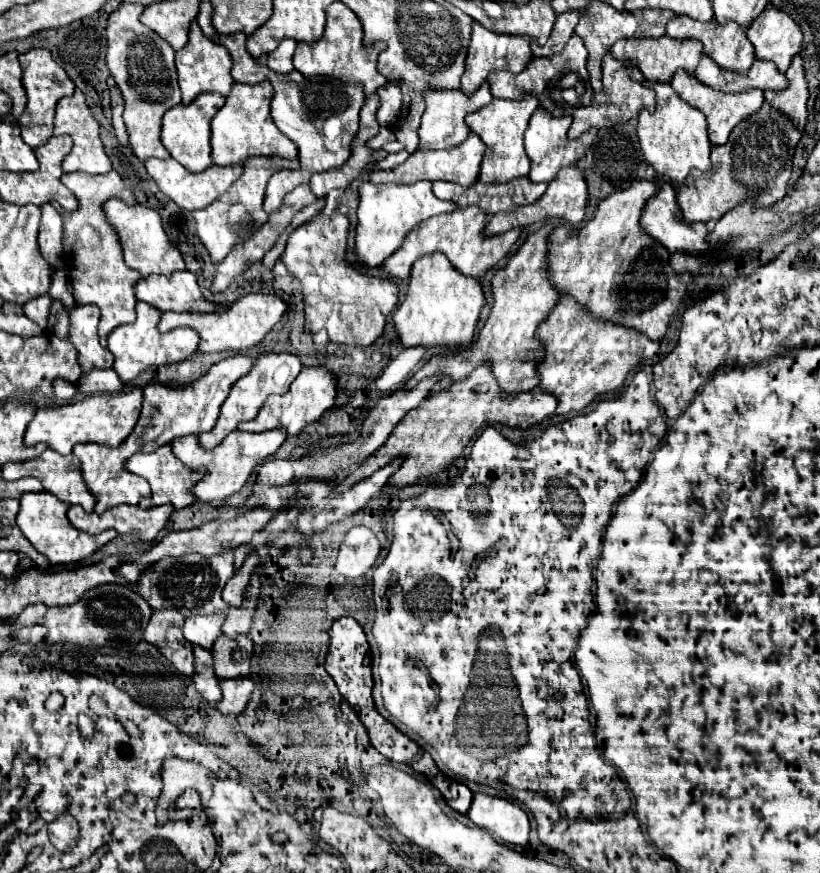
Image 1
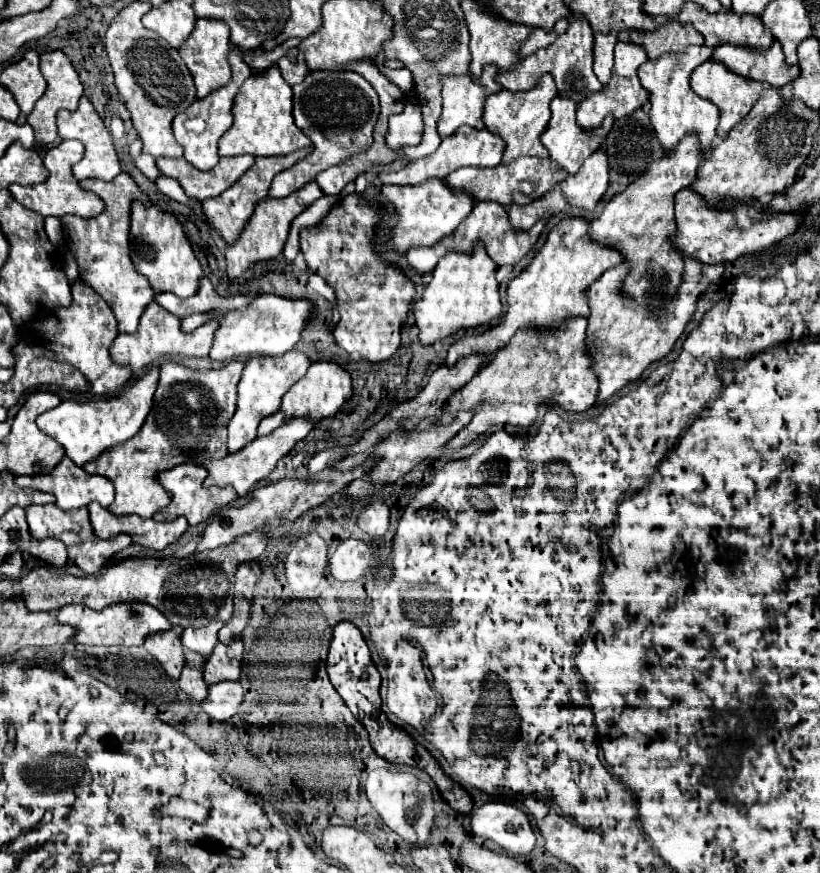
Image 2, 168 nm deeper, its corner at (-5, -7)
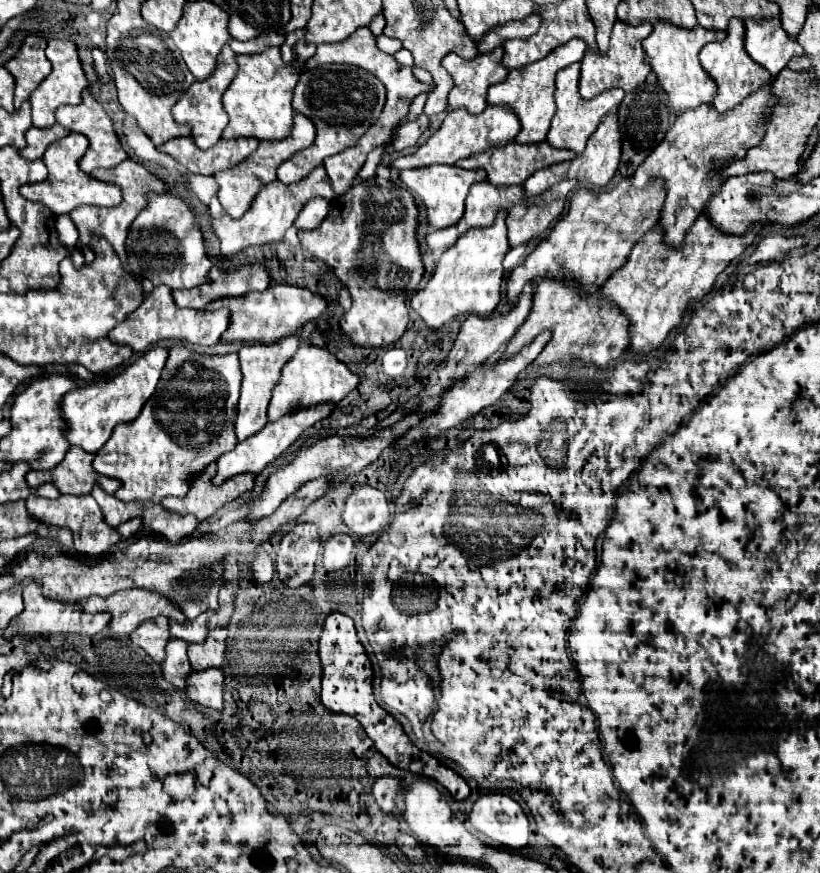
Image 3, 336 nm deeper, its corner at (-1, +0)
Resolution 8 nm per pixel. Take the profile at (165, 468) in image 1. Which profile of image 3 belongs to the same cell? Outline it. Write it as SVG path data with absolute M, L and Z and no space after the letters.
M209 464L205 472L193 476L189 492L185 494L183 502L189 514L197 516L199 522L207 520L211 514L215 514L225 502L241 496L243 492L249 492L253 488L253 474L237 474L231 480L227 480L221 486L213 486L211 478L215 476L215 464Z

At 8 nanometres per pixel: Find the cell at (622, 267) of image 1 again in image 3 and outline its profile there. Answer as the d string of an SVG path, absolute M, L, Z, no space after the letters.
M769 84L761 90L747 96L737 108L717 114L713 106L699 106L695 110L683 112L677 116L673 128L665 134L661 144L645 158L645 162L633 172L631 184L635 188L645 188L647 182L659 180L667 192L665 204L661 208L659 226L665 230L663 240L671 248L679 248L683 244L685 232L701 214L705 202L713 192L719 190L723 180L713 180L713 170L725 166L731 160L741 158L751 146L761 142L763 134L763 118L767 108L773 106L773 96L769 94Z

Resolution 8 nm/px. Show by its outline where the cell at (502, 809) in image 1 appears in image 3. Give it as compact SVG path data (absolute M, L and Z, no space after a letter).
M490 792L481 796L469 814L475 830L507 848L523 848L529 842L529 820L509 795Z

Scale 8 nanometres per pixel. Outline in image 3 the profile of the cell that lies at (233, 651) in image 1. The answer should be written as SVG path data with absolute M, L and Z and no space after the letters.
M215 628L207 634L203 644L189 644L189 662L193 670L221 668L225 662L227 628Z

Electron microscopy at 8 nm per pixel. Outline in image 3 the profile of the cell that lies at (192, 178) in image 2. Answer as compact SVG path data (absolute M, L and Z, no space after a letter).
M191 138L169 140L159 146L161 152L169 154L177 164L185 166L191 174L213 176L215 172L229 170L253 154L259 140L219 140L209 150L199 150Z

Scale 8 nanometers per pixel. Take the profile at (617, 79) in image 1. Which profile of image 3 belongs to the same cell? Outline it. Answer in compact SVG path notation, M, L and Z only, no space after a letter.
M615 22L611 32L611 46L607 54L599 54L593 50L587 50L581 60L581 80L579 80L579 94L583 100L591 100L599 96L601 92L607 92L611 88L621 88L623 92L633 92L633 88L641 86L651 72L651 68L643 62L643 48L641 40L651 34L653 26L643 22L639 26L629 26L623 22Z

